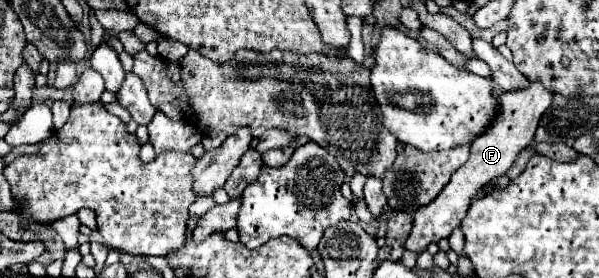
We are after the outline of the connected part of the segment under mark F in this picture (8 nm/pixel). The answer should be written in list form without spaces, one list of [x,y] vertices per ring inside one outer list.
[[[531,82],[527,90],[505,92],[505,94],[499,96],[499,102],[501,102],[499,118],[491,124],[487,134],[481,134],[471,144],[469,160],[451,176],[449,184],[439,192],[439,196],[433,202],[429,202],[427,206],[417,208],[411,236],[405,242],[405,248],[409,252],[421,254],[423,250],[427,250],[429,244],[439,242],[441,238],[449,238],[451,236],[451,232],[465,218],[467,208],[469,208],[473,196],[485,184],[489,184],[493,178],[503,176],[513,166],[517,154],[531,144],[531,140],[535,136],[535,130],[539,126],[541,114],[547,110],[547,106],[551,106],[551,98],[553,98],[553,94],[549,90],[545,90],[543,84],[539,84],[539,82]]]

